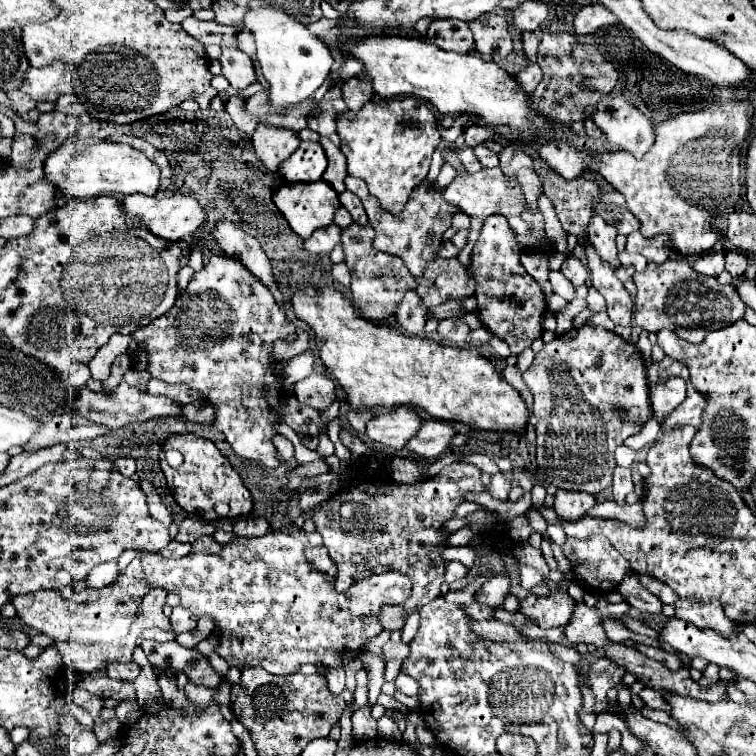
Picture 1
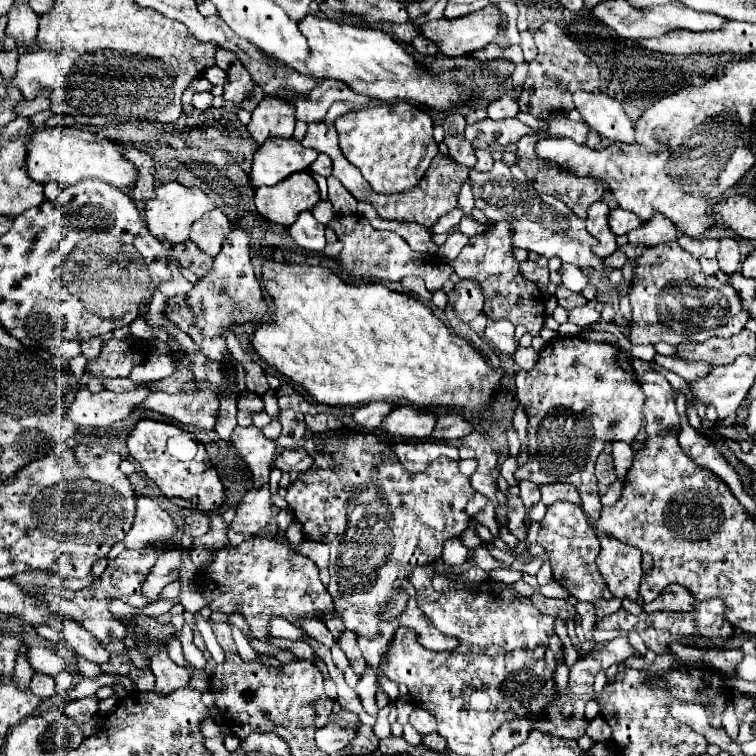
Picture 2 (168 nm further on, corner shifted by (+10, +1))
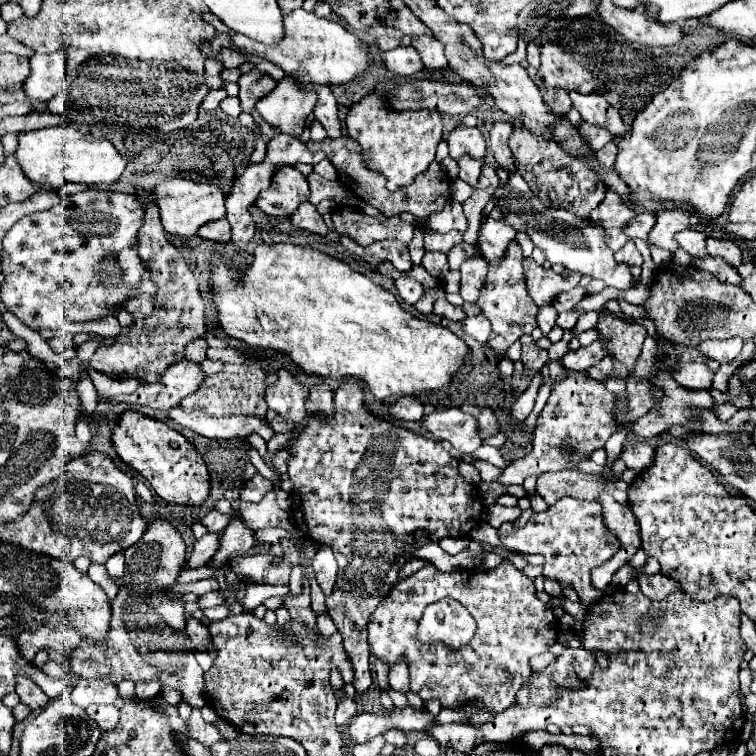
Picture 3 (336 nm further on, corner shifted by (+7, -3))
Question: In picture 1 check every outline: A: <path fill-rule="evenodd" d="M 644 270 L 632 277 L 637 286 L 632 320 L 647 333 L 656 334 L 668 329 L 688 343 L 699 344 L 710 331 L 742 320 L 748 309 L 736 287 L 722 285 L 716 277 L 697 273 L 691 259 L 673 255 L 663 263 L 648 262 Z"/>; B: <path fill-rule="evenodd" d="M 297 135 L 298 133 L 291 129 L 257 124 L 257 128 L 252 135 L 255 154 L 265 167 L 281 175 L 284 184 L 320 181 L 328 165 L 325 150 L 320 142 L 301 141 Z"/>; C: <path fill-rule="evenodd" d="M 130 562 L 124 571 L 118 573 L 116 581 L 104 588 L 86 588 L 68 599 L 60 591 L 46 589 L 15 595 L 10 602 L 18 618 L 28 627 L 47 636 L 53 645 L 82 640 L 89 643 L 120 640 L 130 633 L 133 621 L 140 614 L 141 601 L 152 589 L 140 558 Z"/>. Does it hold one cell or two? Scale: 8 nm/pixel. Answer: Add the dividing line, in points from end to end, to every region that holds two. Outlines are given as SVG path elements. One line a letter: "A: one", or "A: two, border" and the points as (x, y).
A: one
B: two, border (301, 141), (277, 165), (276, 170)
C: one

